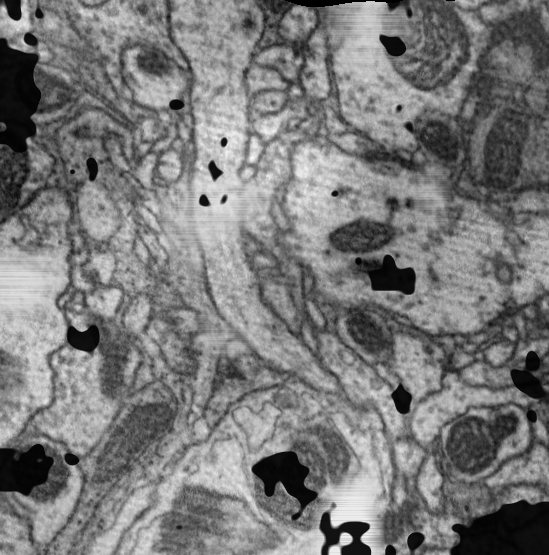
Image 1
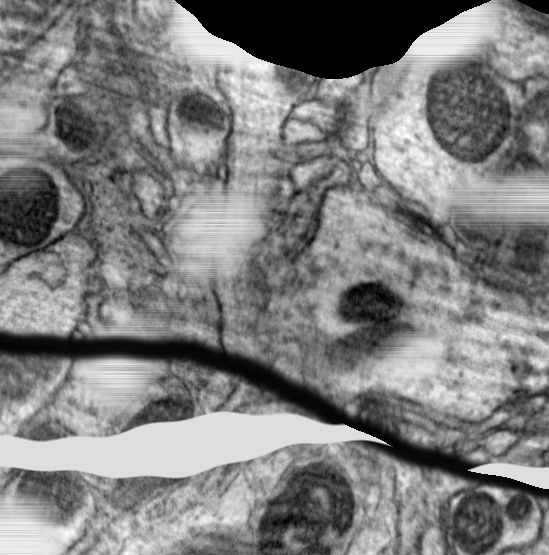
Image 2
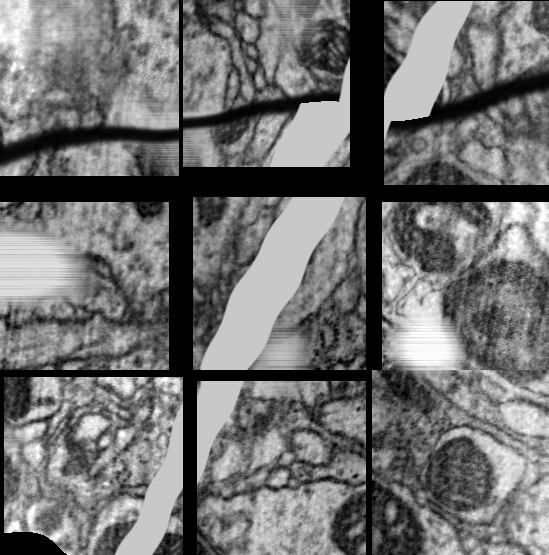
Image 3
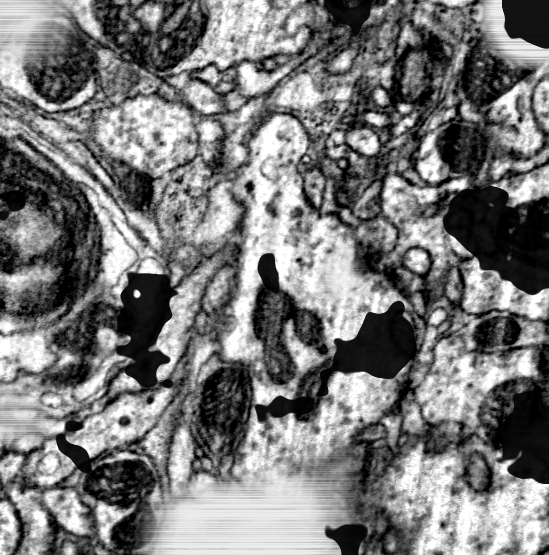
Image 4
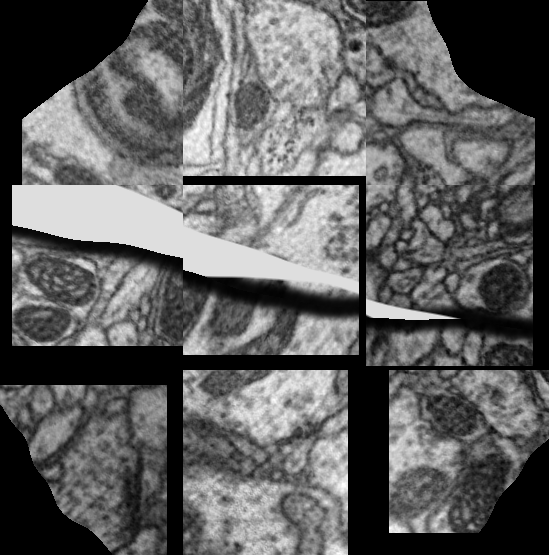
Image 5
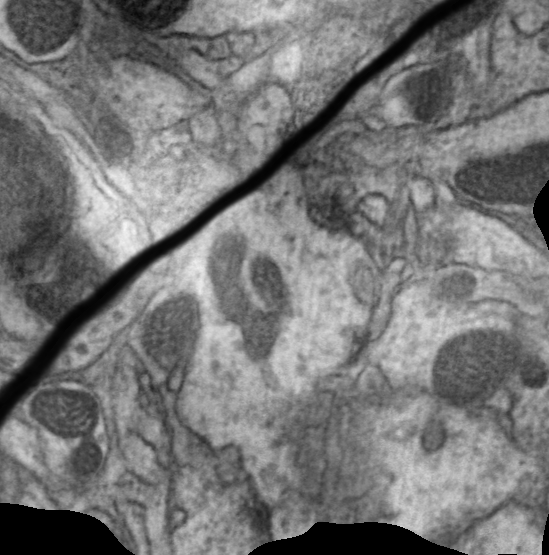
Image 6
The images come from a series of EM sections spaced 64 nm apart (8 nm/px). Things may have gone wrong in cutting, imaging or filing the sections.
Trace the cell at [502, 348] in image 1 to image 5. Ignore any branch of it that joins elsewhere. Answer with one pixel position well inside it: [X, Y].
[123, 339]

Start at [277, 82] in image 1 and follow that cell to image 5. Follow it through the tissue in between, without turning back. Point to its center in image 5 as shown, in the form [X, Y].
[452, 335]

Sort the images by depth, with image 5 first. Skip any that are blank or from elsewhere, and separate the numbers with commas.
5, 4, 6, 3, 2, 1

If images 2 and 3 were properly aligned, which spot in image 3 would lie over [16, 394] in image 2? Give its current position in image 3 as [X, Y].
[407, 523]

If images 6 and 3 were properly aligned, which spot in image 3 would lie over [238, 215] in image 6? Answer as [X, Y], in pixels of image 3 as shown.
[205, 255]

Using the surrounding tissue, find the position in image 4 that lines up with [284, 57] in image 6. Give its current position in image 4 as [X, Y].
[296, 89]

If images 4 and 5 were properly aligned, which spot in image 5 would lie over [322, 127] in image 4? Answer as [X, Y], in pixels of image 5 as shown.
[416, 190]

